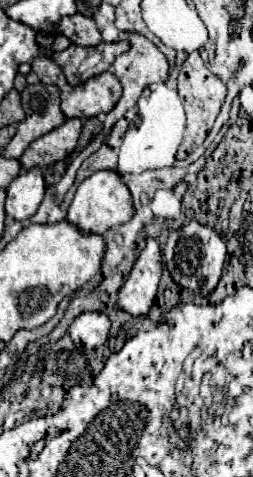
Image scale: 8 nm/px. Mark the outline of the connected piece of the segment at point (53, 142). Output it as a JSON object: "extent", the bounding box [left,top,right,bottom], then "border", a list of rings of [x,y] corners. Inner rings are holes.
{"extent":[20,118,82,170],"border":[[[68,118],[56,130],[34,140],[26,148],[26,152],[20,156],[22,168],[24,170],[30,170],[34,166],[44,168],[44,166],[50,166],[58,160],[64,160],[76,148],[78,138],[80,138],[80,130],[82,130],[82,122],[78,118]]]}

